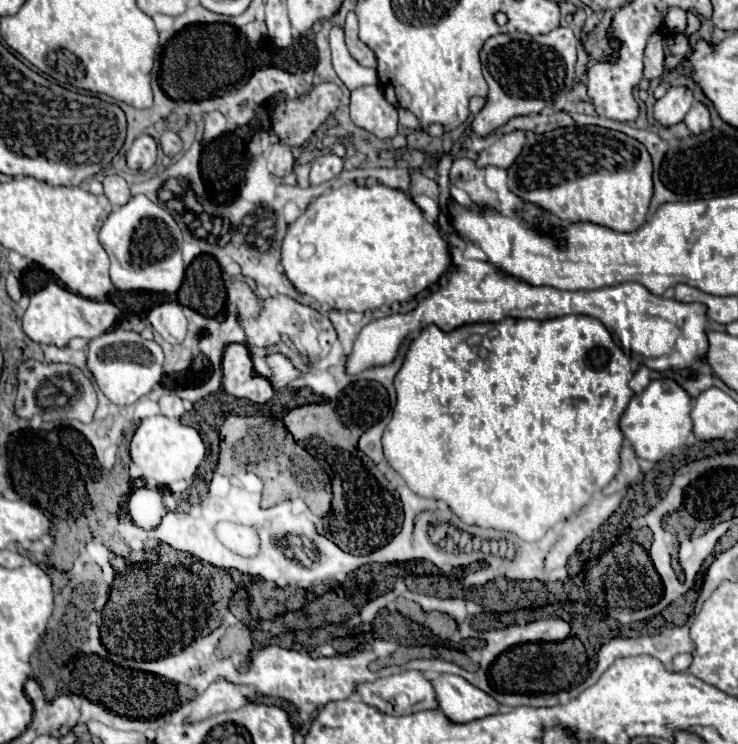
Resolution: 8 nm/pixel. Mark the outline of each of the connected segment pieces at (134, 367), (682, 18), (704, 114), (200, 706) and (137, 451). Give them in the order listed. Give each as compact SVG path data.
M119 328L105 332L91 340L87 354L87 368L93 372L97 386L103 394L119 406L127 406L137 402L141 396L149 394L153 386L163 376L163 350L159 344L151 340L143 340L135 332L123 332Z
M667 8L663 34L681 34L687 28L687 12L681 8Z
M695 102L695 104L691 106L691 110L687 112L687 116L685 116L685 124L687 124L689 132L695 134L695 136L701 134L701 132L707 132L707 130L711 128L709 110L707 110L703 104Z
M227 680L213 682L199 698L189 702L189 714L183 718L185 724L195 724L207 720L215 714L237 710L247 704L247 692Z
M163 414L145 418L131 440L131 458L143 470L145 478L155 480L163 486L173 486L175 482L189 482L205 458L205 444L199 432Z

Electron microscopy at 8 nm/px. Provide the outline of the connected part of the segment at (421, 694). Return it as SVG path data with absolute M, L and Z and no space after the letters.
M417 670L357 684L355 694L361 696L361 702L393 716L437 708L431 682L425 680Z

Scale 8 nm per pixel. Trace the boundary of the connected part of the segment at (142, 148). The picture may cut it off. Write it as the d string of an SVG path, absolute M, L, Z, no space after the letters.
M139 136L127 152L127 166L131 170L149 170L157 160L157 144L151 136Z

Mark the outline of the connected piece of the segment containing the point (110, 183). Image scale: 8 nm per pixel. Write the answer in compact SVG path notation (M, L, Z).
M117 174L105 176L103 186L105 186L105 196L109 198L109 202L111 202L113 206L123 206L123 204L127 204L127 200L131 198L127 182L125 182L121 176L117 176Z

